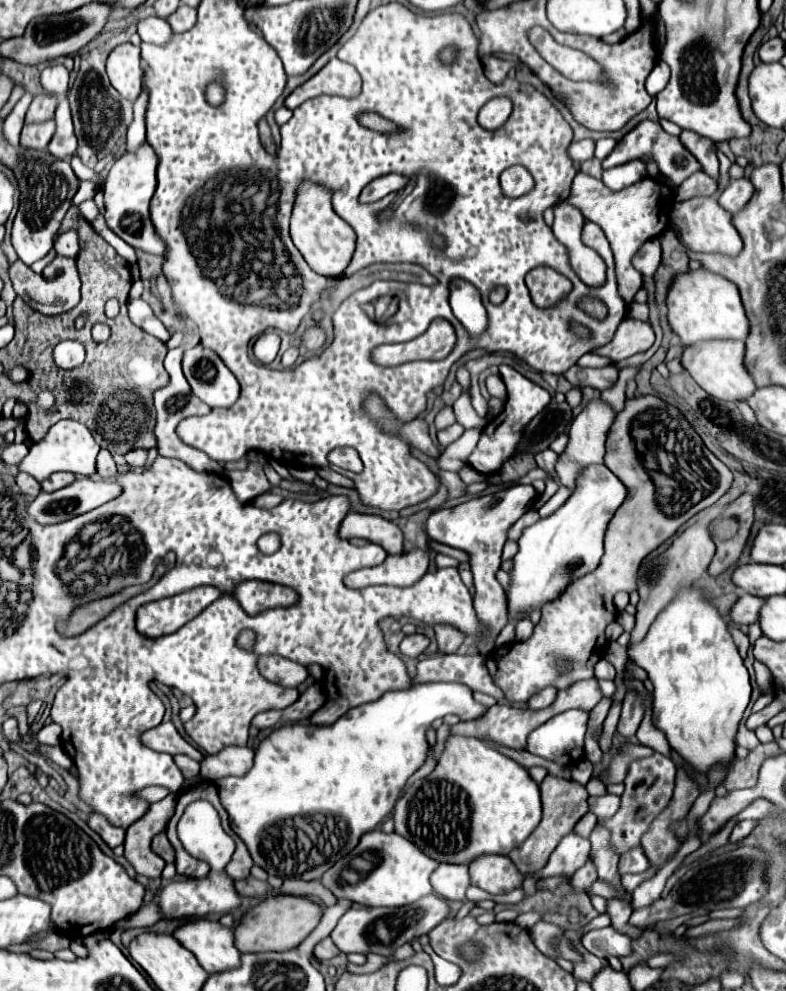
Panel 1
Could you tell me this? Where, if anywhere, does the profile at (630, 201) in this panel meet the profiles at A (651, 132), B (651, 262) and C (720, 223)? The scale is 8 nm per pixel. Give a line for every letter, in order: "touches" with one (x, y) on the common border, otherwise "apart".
A: touches (669, 185)
B: touches (636, 252)
C: touches (671, 212)

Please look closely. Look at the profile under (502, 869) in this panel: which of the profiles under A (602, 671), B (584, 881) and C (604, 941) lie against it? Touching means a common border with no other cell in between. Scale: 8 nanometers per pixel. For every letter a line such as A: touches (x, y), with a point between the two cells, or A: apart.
A: apart
B: apart
C: apart

